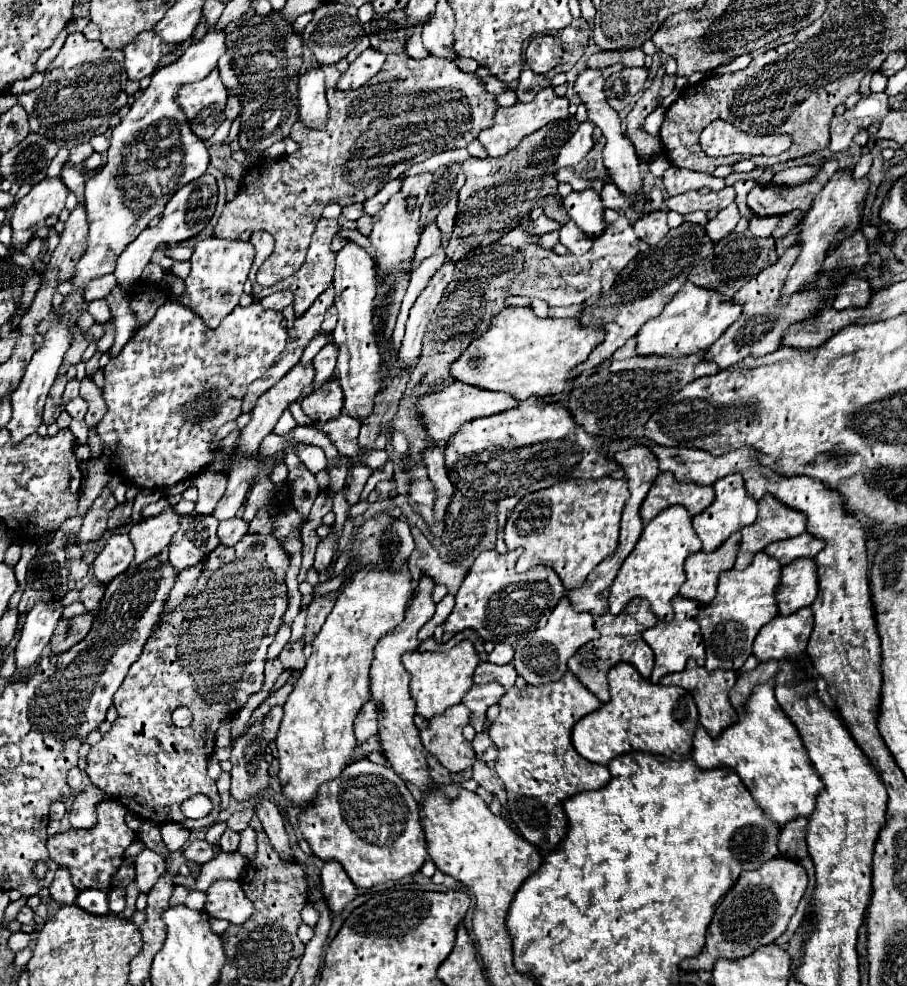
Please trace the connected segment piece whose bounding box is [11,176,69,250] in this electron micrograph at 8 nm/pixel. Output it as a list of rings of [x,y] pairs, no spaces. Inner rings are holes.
[[[61,176],[45,178],[37,182],[27,196],[23,196],[15,204],[15,214],[11,218],[13,248],[25,248],[37,228],[53,226],[59,218],[59,212],[65,206],[65,198],[69,194],[69,188],[61,180]],[[49,220],[49,224],[43,224]]]

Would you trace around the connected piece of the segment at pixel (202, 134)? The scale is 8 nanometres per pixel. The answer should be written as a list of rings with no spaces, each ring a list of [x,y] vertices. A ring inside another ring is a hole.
[[[217,68],[199,82],[183,84],[177,90],[175,100],[187,116],[193,134],[201,140],[207,140],[225,120],[223,108],[227,102],[227,92]]]

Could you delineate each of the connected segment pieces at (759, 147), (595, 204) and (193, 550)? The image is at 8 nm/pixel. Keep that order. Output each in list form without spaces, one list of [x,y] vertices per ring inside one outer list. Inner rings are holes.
[[[715,120],[701,132],[701,148],[709,156],[777,156],[791,146],[789,134],[771,134],[771,136],[755,136],[751,132],[737,130],[727,120]]]
[[[581,190],[581,192],[571,192],[565,200],[563,206],[569,214],[569,218],[587,234],[591,240],[599,238],[607,226],[603,218],[603,202],[601,196],[595,194],[593,190]]]
[[[181,516],[177,534],[169,544],[169,562],[175,570],[189,568],[207,556],[217,544],[217,518],[205,516]]]

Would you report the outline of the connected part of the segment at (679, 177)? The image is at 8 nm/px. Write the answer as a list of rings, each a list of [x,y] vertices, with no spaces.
[[[669,168],[663,176],[663,184],[665,184],[665,190],[669,196],[683,194],[687,190],[699,190],[703,186],[711,188],[713,192],[719,192],[727,186],[725,178],[715,178],[715,176],[709,176],[703,172],[681,170],[681,168]]]

